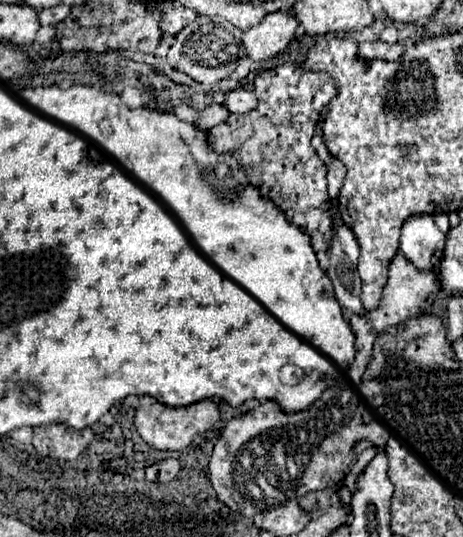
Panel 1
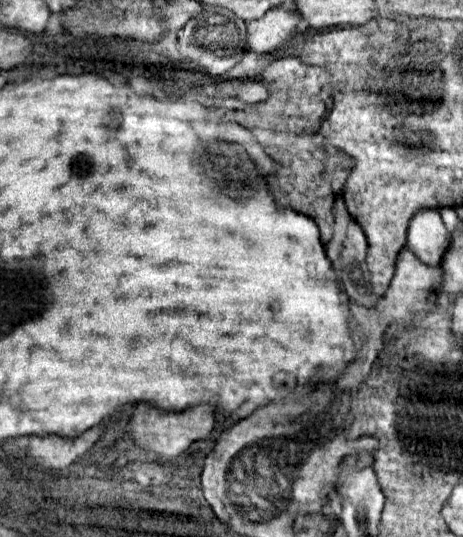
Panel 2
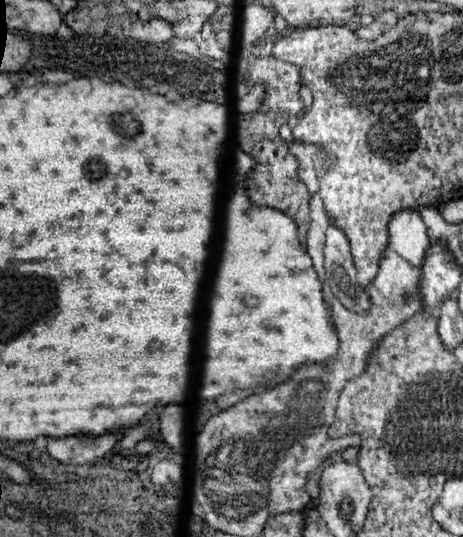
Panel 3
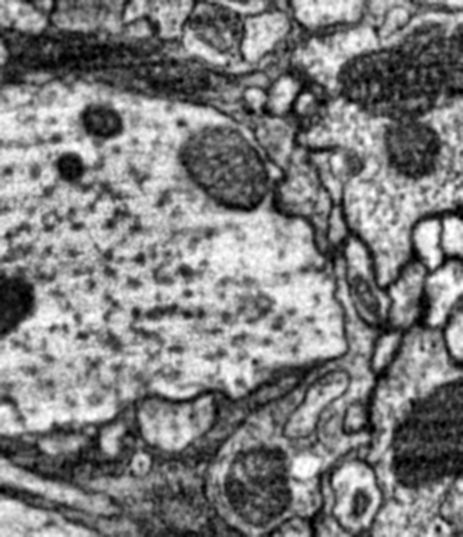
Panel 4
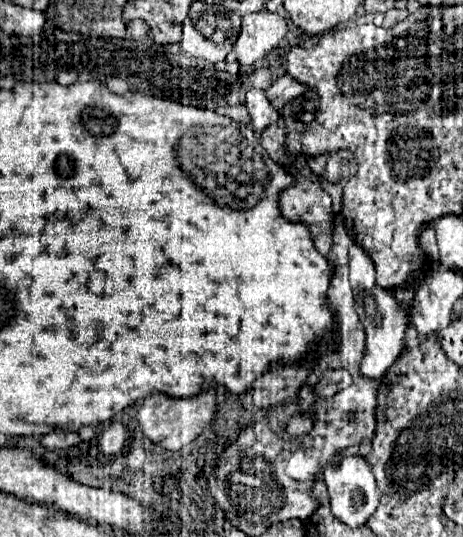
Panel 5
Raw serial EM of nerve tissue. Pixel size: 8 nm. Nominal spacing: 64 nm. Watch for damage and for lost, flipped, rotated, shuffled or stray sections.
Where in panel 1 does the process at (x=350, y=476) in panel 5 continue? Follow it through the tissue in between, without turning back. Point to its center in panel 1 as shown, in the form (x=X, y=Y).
(x=370, y=533)

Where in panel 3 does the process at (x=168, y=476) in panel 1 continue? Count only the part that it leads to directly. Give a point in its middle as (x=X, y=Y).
(x=167, y=473)

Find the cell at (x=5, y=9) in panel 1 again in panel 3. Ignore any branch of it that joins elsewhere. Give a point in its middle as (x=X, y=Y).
(x=36, y=14)

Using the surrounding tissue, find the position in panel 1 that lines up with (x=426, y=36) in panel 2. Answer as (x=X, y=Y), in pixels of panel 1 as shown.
(x=421, y=42)

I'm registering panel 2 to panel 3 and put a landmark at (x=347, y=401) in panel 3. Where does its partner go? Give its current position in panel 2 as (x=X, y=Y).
(x=360, y=403)

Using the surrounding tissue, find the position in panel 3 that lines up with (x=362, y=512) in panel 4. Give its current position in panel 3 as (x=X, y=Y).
(x=348, y=510)

